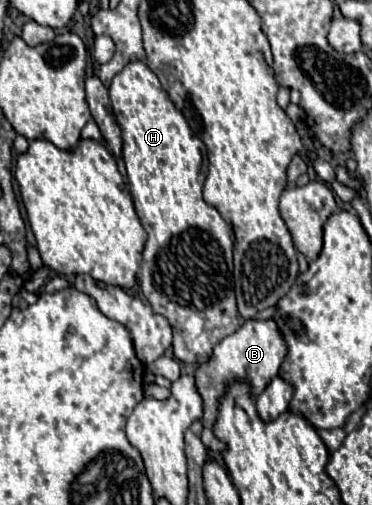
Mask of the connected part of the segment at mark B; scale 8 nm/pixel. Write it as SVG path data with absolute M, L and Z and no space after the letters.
M249 319L241 325L241 329L237 329L233 335L225 337L215 349L213 355L209 359L209 363L199 365L197 373L195 373L195 381L197 381L197 391L203 397L205 403L205 413L203 413L203 427L211 429L213 421L217 417L217 399L221 397L221 393L225 393L227 385L235 379L243 379L249 383L253 397L257 397L267 383L277 375L283 359L287 355L287 341L279 329L279 325L273 319Z

